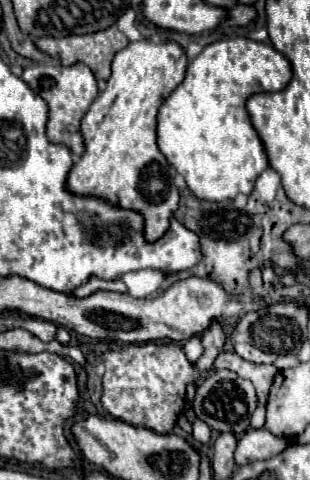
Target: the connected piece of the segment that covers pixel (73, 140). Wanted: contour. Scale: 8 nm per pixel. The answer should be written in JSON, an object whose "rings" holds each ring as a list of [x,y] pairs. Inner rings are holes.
{"rings":[[[74,63],[74,65],[30,65],[24,69],[22,79],[32,87],[32,91],[36,91],[46,103],[48,103],[48,139],[52,143],[64,143],[72,149],[74,155],[82,155],[84,153],[84,139],[80,133],[80,121],[84,117],[84,113],[88,111],[90,103],[96,99],[98,95],[98,85],[96,85],[96,77],[94,73],[84,65],[84,63]]]}

